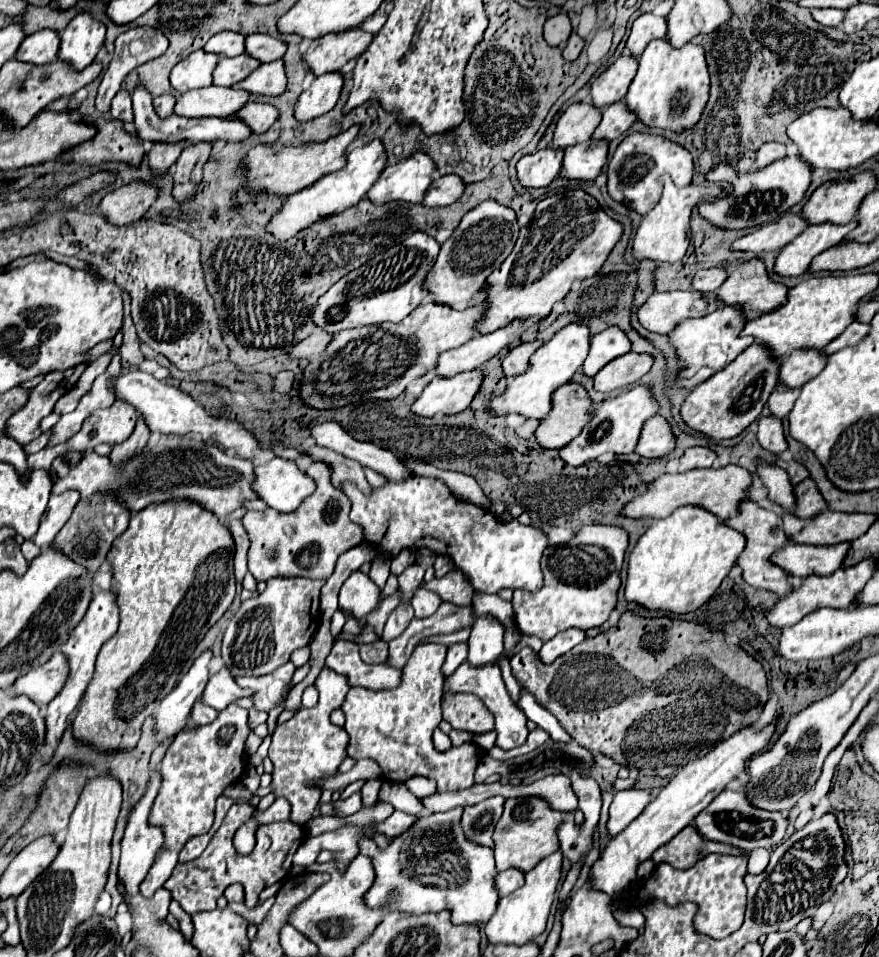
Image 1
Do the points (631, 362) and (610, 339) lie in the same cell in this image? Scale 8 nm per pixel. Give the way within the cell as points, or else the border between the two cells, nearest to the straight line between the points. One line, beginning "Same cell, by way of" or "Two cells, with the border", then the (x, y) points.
Two cells, with the border (594, 377), (611, 360), (617, 359), (619, 356), (631, 351)

